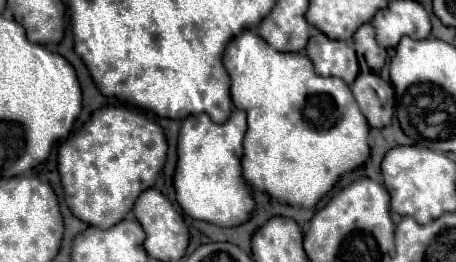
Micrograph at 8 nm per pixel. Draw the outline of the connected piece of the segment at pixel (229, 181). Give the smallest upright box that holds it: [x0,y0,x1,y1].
[174,111,254,227]

